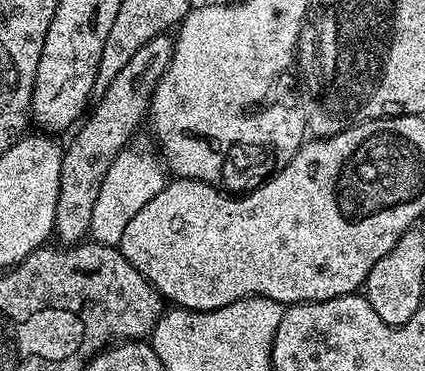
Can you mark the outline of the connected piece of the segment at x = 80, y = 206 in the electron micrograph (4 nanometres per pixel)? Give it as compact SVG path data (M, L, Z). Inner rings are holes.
M170 33L153 36L153 40L149 40L145 48L139 49L130 58L129 64L125 64L125 68L121 68L121 72L113 76L113 84L109 84L109 88L105 88L105 92L98 95L85 121L70 135L71 143L66 143L61 160L59 199L53 229L54 237L59 237L60 243L78 243L86 235L83 233L91 230L93 204L97 204L101 180L105 180L109 164L113 164L115 157L130 143L127 141L134 134L135 128L144 123L151 104L151 93L155 91L157 80L171 63L172 45L173 38Z

